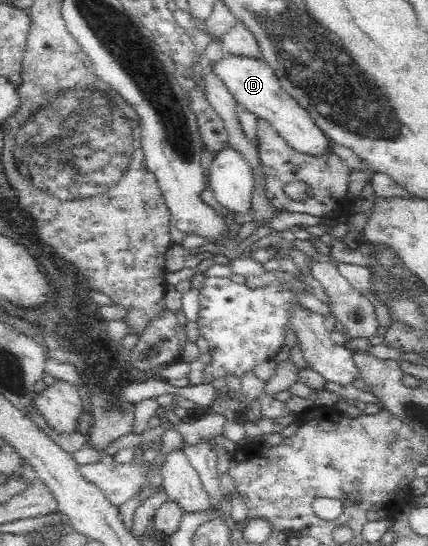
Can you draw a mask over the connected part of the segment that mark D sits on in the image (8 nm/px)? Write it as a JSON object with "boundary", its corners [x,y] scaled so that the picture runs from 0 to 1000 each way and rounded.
{"boundary":[[[528,103],[498,121],[498,134],[526,152],[556,192],[619,218],[673,260],[673,266],[699,278],[727,286],[757,286],[776,278],[771,255],[736,227],[729,212],[664,161],[640,128],[617,110],[586,103]]]}

